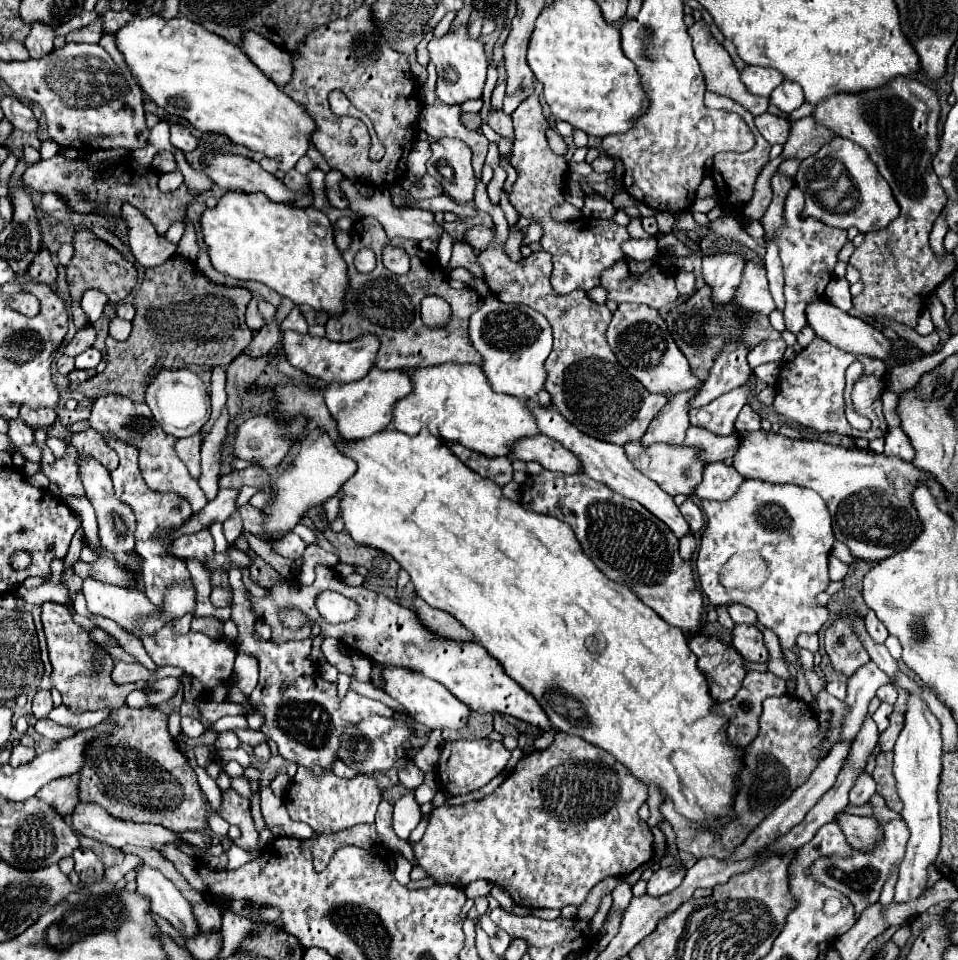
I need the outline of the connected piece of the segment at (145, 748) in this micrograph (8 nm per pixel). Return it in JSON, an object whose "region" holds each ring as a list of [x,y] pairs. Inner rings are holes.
{"region":[[[123,705],[109,719],[117,721],[119,729],[113,737],[87,747],[79,783],[81,801],[97,803],[123,821],[157,823],[177,833],[205,829],[211,807],[199,789],[193,767],[167,731],[169,713],[159,707],[131,709]]]}

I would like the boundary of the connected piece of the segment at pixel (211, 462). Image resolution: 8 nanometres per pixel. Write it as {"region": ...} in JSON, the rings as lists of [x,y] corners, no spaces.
{"region":[[[227,409],[221,411],[221,415],[217,417],[215,425],[211,427],[209,435],[205,437],[203,445],[201,445],[201,477],[199,477],[199,487],[203,489],[203,493],[207,495],[207,499],[211,501],[217,491],[219,491],[219,477],[221,477],[221,447],[225,443],[225,435],[227,435]]]}

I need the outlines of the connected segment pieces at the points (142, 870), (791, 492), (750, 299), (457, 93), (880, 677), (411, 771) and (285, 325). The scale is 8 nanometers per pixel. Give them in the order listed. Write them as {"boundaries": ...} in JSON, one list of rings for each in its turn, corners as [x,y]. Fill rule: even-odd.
{"boundaries":[[[[139,865],[137,891],[147,895],[151,899],[151,911],[167,919],[185,939],[193,939],[197,935],[197,921],[193,917],[191,903],[173,883],[169,883],[169,879],[161,875],[161,871]]],[[[747,479],[733,499],[725,503],[703,501],[701,507],[707,525],[697,555],[697,571],[709,601],[713,605],[733,601],[751,607],[757,613],[757,621],[773,629],[785,649],[797,649],[795,653],[801,665],[813,670],[813,653],[799,649],[795,639],[799,633],[817,633],[831,617],[831,611],[815,599],[829,585],[827,561],[835,541],[831,515],[823,499],[815,491],[797,485],[773,485],[761,479]],[[749,551],[759,551],[759,555]]],[[[751,259],[745,261],[745,271],[741,275],[739,287],[735,289],[733,303],[737,305],[741,317],[745,317],[747,313],[769,315],[775,309],[775,301],[767,287],[765,269],[759,263]]],[[[461,25],[449,29],[443,37],[431,39],[427,45],[431,61],[437,67],[437,97],[447,105],[459,105],[467,99],[481,99],[485,75],[487,75],[487,57],[483,51],[481,39],[469,37],[469,27]]],[[[871,661],[855,671],[855,675],[847,683],[847,697],[843,701],[847,713],[843,717],[839,741],[853,743],[853,739],[855,739],[855,735],[857,735],[861,723],[863,723],[863,717],[867,715],[869,701],[875,697],[877,689],[881,685],[887,685],[887,683],[891,683],[889,675],[883,673]]],[[[407,759],[405,765],[399,767],[397,773],[401,775],[401,783],[403,783],[405,787],[409,787],[409,789],[417,789],[417,787],[423,783],[423,771],[417,769],[411,759]]],[[[295,307],[291,313],[289,313],[289,317],[281,323],[281,335],[285,333],[285,331],[299,331],[299,333],[307,333],[307,321],[303,319],[303,315],[301,315],[301,311]]]]}

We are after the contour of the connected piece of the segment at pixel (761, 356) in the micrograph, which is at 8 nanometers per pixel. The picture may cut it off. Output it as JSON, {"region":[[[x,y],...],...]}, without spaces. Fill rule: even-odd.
{"region":[[[783,339],[759,343],[755,349],[749,351],[749,357],[747,357],[751,369],[755,369],[757,365],[763,365],[763,363],[781,363],[781,361],[783,361],[785,347],[787,347],[787,345],[785,345]]]}

